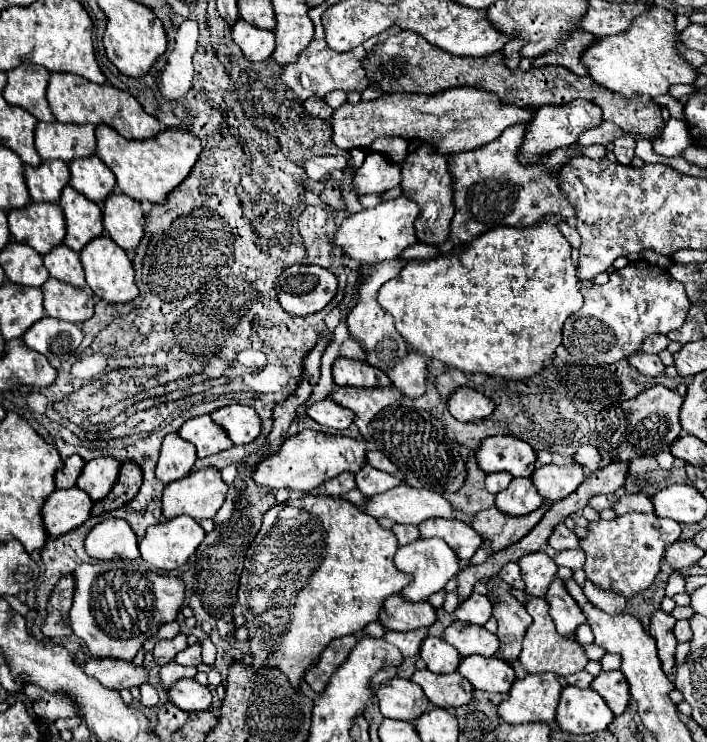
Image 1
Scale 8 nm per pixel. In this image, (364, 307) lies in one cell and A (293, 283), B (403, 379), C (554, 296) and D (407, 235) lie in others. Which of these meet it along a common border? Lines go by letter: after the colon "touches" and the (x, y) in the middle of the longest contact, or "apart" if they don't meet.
A: apart
B: touches (397, 360)
C: touches (388, 312)
D: touches (380, 262)

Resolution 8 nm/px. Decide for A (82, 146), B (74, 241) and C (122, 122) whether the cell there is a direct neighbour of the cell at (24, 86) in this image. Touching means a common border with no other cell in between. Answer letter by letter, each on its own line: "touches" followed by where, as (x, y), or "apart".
A: touches (46, 122)
B: apart
C: touches (47, 99)

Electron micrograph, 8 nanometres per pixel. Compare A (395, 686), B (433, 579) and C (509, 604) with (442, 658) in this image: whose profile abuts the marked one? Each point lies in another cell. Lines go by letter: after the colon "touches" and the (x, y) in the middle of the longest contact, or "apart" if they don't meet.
A: apart
B: apart
C: apart

